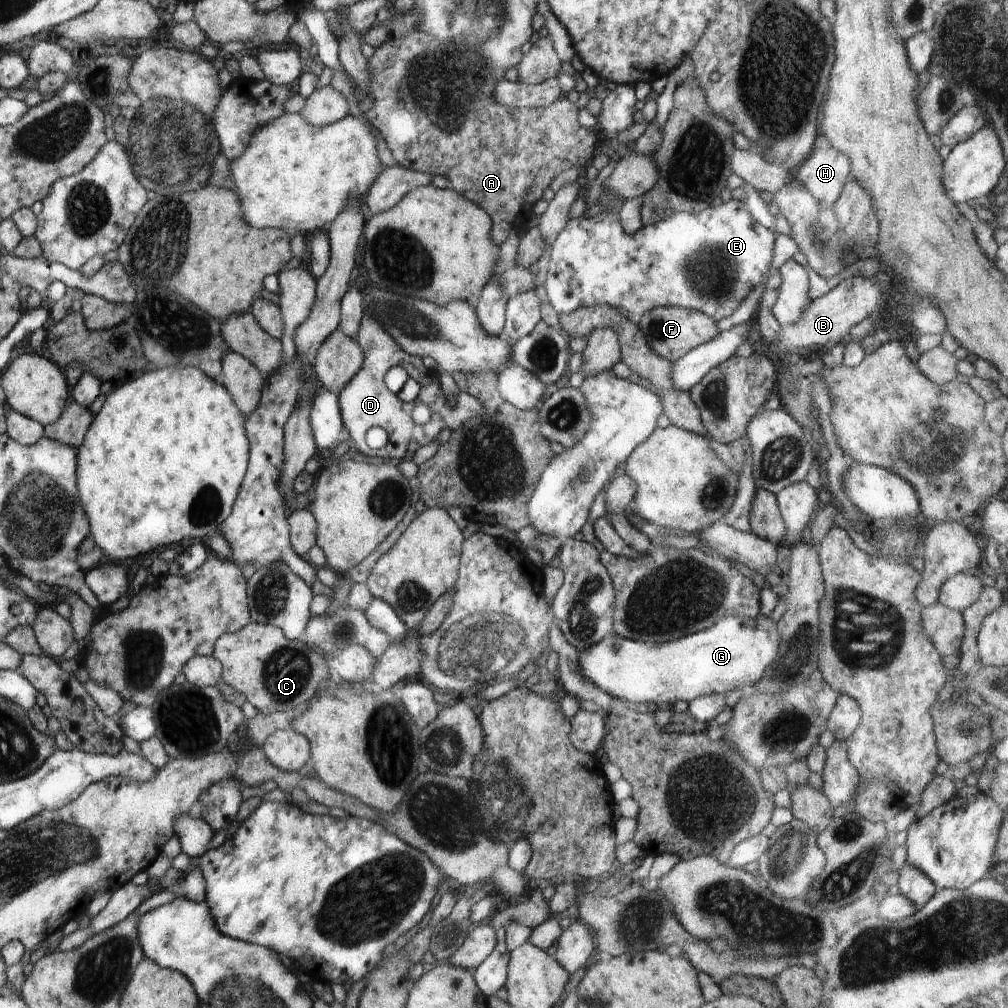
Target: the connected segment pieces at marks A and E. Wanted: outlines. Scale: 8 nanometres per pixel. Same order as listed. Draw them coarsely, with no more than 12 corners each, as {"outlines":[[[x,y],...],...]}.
{"outlines":[[[387,21],[363,116],[500,246],[599,151],[565,95],[496,102],[480,54]],[[744,201],[633,235],[569,219],[543,284],[556,314],[656,307],[715,323],[774,278]]]}

